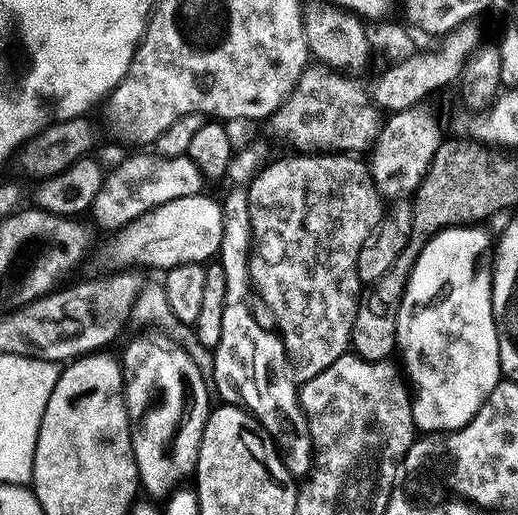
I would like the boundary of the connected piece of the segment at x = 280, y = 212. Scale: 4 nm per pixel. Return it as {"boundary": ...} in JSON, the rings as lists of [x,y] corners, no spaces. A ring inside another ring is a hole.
{"boundary":[[[303,152],[299,158],[281,158],[262,165],[248,183],[252,258],[249,261],[252,289],[277,317],[276,329],[285,344],[293,377],[298,383],[331,368],[351,346],[363,284],[357,275],[359,248],[381,221],[383,204],[373,187],[368,165],[349,152]]]}

